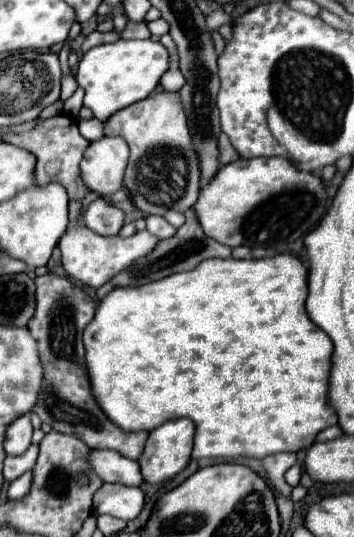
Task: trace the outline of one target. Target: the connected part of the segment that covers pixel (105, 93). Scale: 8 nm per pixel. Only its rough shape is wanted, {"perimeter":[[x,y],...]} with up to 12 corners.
{"perimeter":[[155,40],[91,48],[77,66],[83,104],[105,122],[147,98],[169,70]]}

